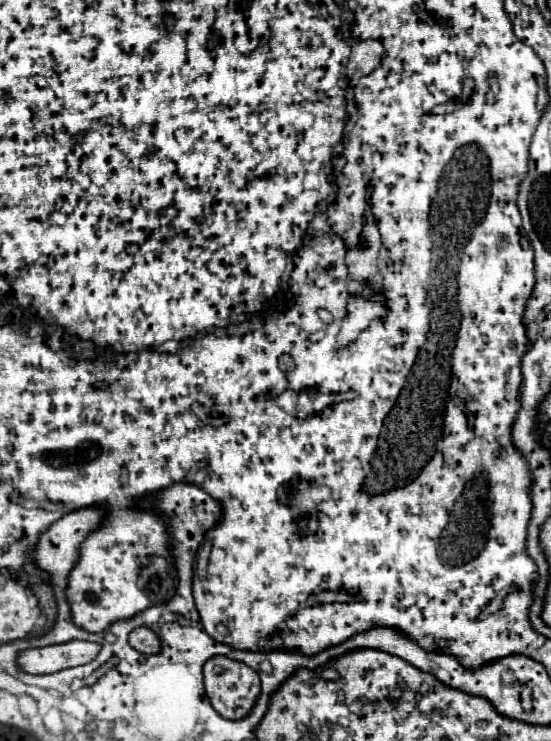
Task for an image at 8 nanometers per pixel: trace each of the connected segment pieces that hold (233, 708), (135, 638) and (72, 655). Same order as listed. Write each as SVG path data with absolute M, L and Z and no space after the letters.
M215 656L205 664L203 676L205 676L205 690L209 696L217 696L217 712L223 718L239 720L239 718L249 716L249 712L253 710L253 706L259 698L259 692L261 692L261 680L255 670L251 670L243 662L229 660L225 656Z
M136 628L129 635L129 643L143 654L159 652L159 638L149 628Z
M73 640L67 644L53 644L43 648L29 648L19 652L17 668L27 674L53 674L65 668L91 662L99 652L99 644Z

